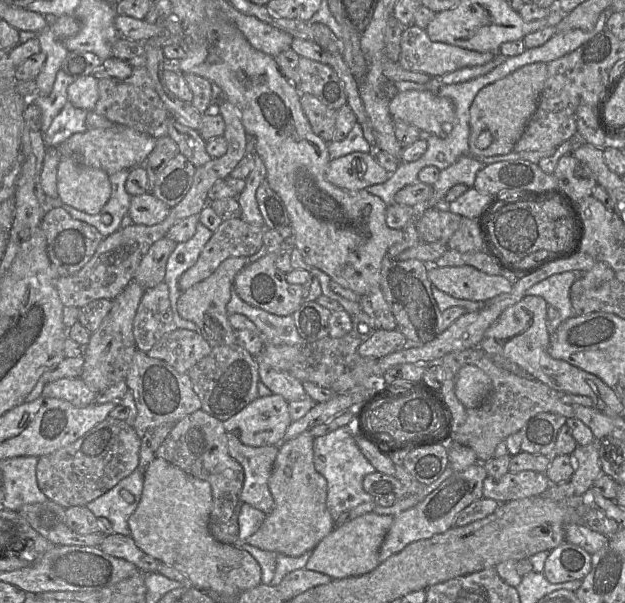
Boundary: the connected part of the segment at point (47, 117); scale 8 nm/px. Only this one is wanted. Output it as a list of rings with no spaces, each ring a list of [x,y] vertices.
[[[61,69],[56,76],[56,80],[51,93],[48,96],[36,96],[30,98],[40,108],[42,114],[42,132],[45,134],[56,116],[61,112],[68,100],[68,87],[76,79]]]

